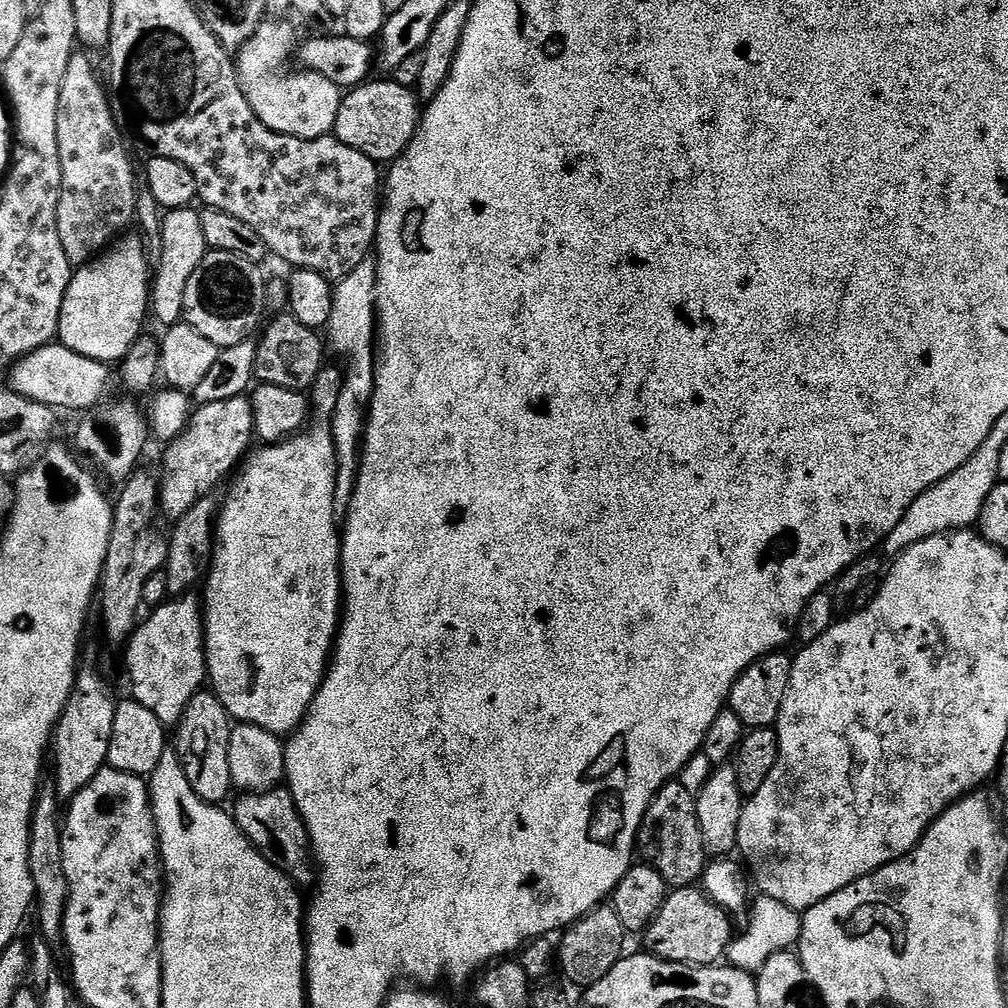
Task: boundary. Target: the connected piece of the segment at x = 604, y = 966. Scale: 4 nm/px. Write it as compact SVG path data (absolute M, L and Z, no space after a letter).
M608 902L586 913L582 919L571 924L569 928L563 929L560 938L561 940L558 940L558 968L561 968L565 978L570 983L577 984L580 990L586 990L602 982L602 978L606 978L606 974L614 970L614 966L626 952L624 949L626 933L622 926L622 918L618 918L618 914Z

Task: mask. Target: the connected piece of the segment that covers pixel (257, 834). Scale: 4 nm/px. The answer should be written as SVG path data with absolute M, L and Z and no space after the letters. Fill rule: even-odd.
M277 786L269 792L250 792L239 797L234 819L236 825L246 834L255 848L263 854L277 870L284 873L289 880L304 886L308 879L313 879L314 868L310 863L310 845L308 831L304 825L302 814L287 787ZM308 860L309 864L308 865Z

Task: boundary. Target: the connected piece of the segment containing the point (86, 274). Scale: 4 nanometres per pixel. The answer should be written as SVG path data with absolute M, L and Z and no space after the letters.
M139 235L127 236L89 264L73 271L66 298L62 302L59 343L91 360L123 360L145 331L144 319L150 316L149 253Z

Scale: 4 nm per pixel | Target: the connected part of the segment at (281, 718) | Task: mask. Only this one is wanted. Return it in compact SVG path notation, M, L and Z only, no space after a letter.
M325 366L321 368L318 378L312 383L310 389L310 427L307 430L297 432L295 436L289 436L287 440L283 440L280 444L264 444L263 446L260 446L260 449L257 447L255 451L243 461L242 469L244 468L244 473L241 474L240 480L233 482L232 489L228 492L228 497L226 497L225 500L222 500L222 503L219 505L218 515L216 517L216 535L214 537L214 559L206 573L206 579L202 584L202 589L204 588L204 596L202 595L202 615L204 617L204 659L208 661L208 671L206 676L210 681L211 687L215 691L216 697L220 699L222 706L228 711L229 717L231 717L233 721L241 724L262 726L267 732L272 732L275 736L281 738L287 737L300 727L300 723L304 721L305 716L307 716L308 711L310 710L310 706L314 702L314 698L318 694L320 684L324 680L324 674L327 672L328 665L332 658L332 649L336 642L340 626L340 618L342 615L342 581L340 578L340 542L342 539L342 532L338 527L338 524L336 528L338 513L334 506L334 498L336 497L336 447L334 446L334 438L332 437L332 415L338 406L338 398L342 398L343 385L344 373L339 367L331 368L331 366Z

